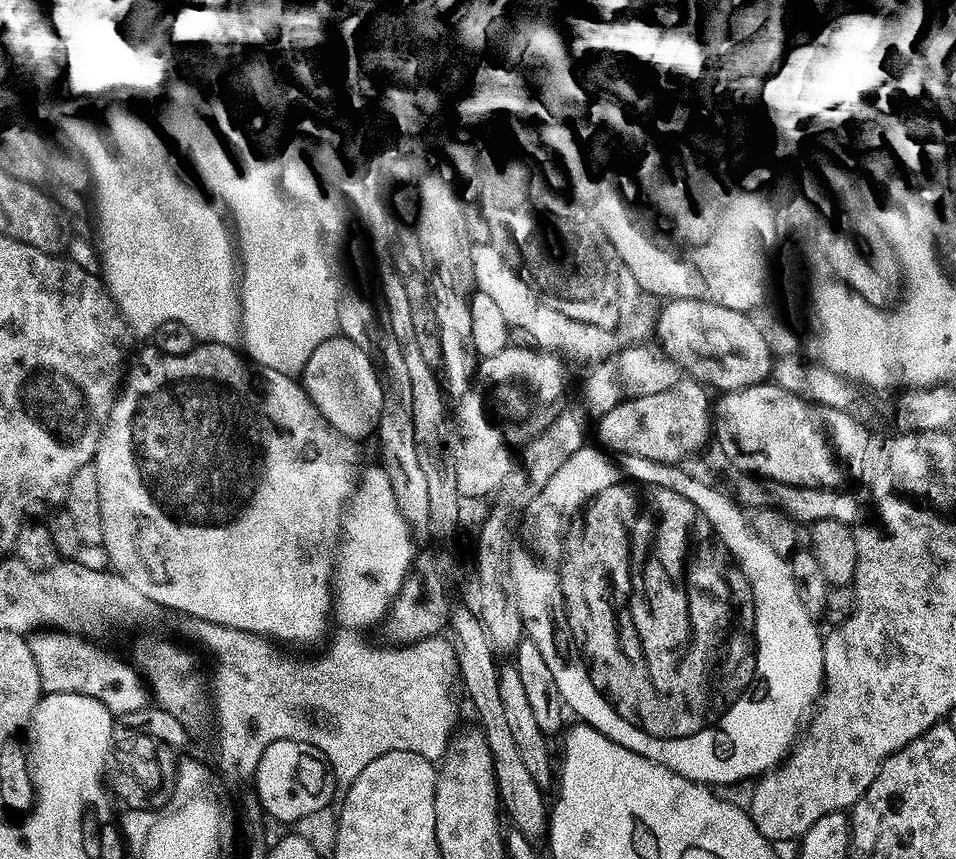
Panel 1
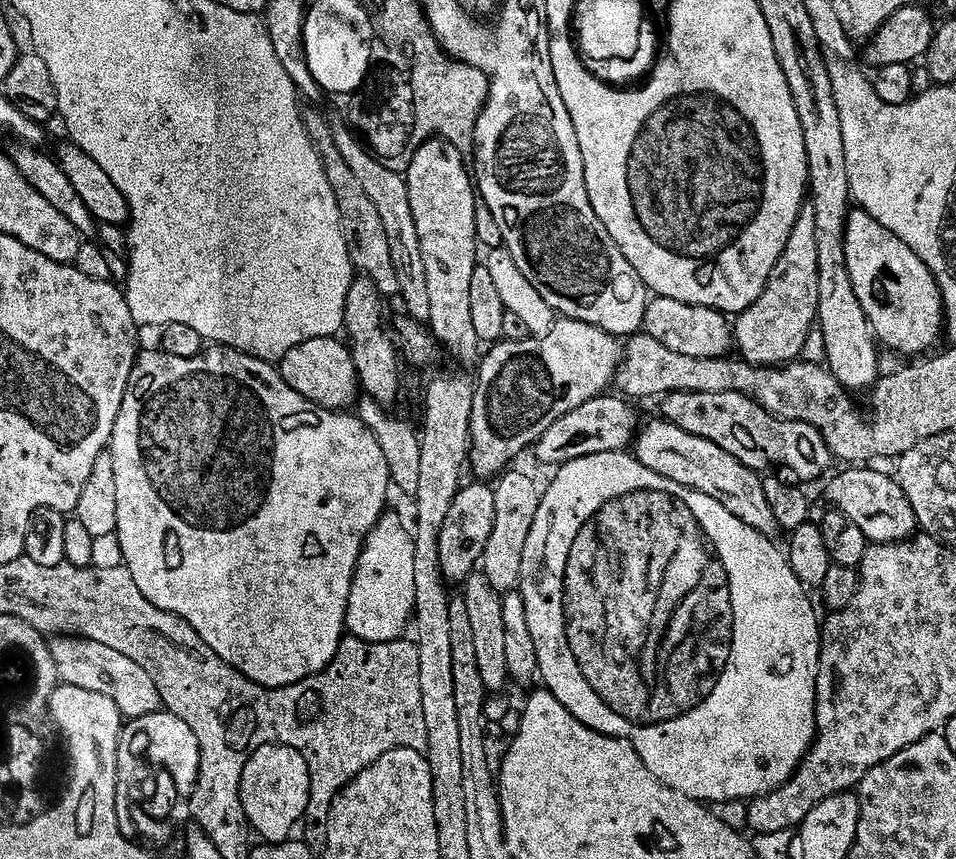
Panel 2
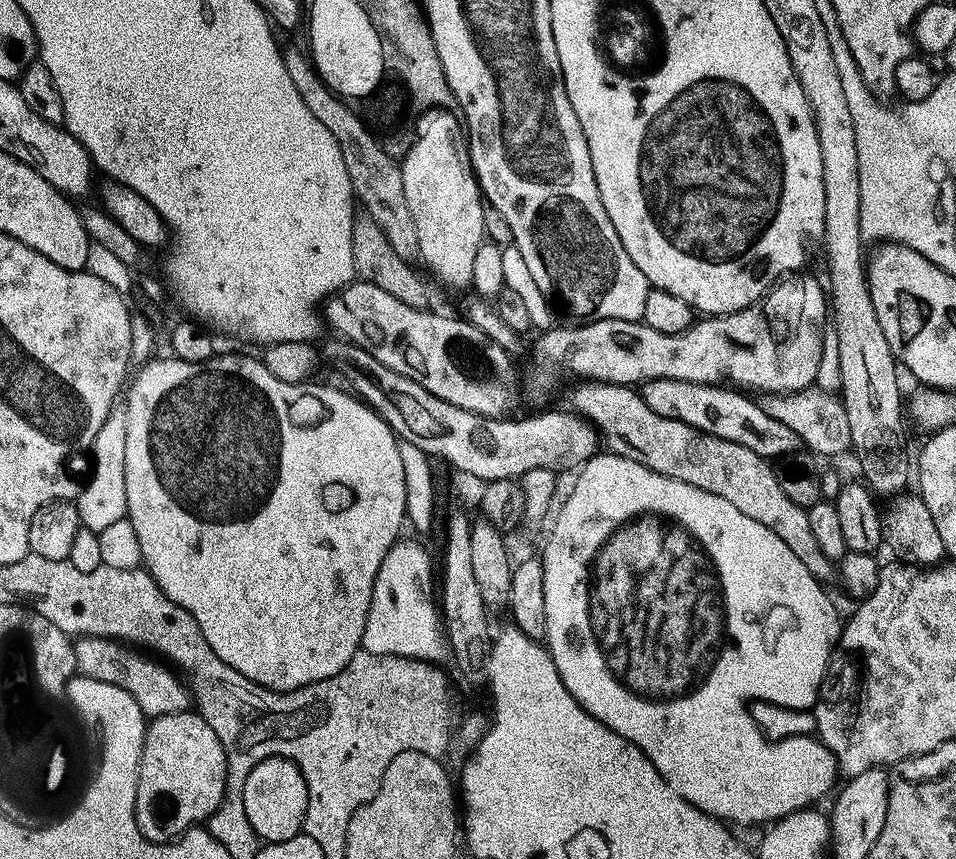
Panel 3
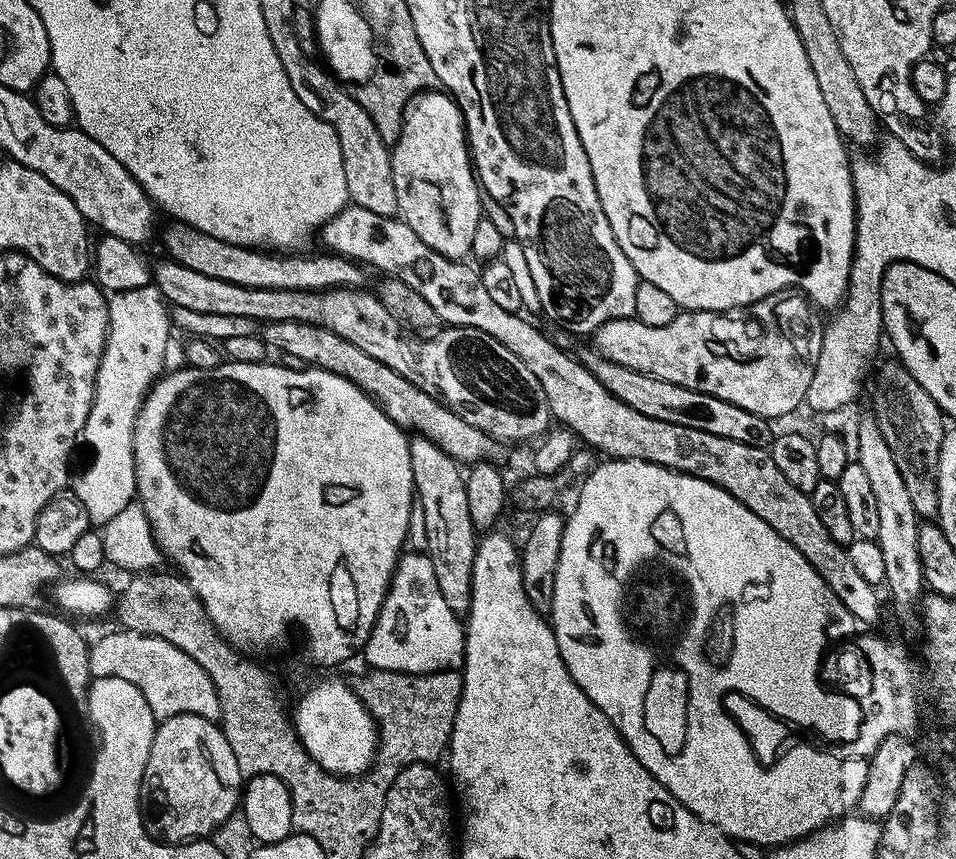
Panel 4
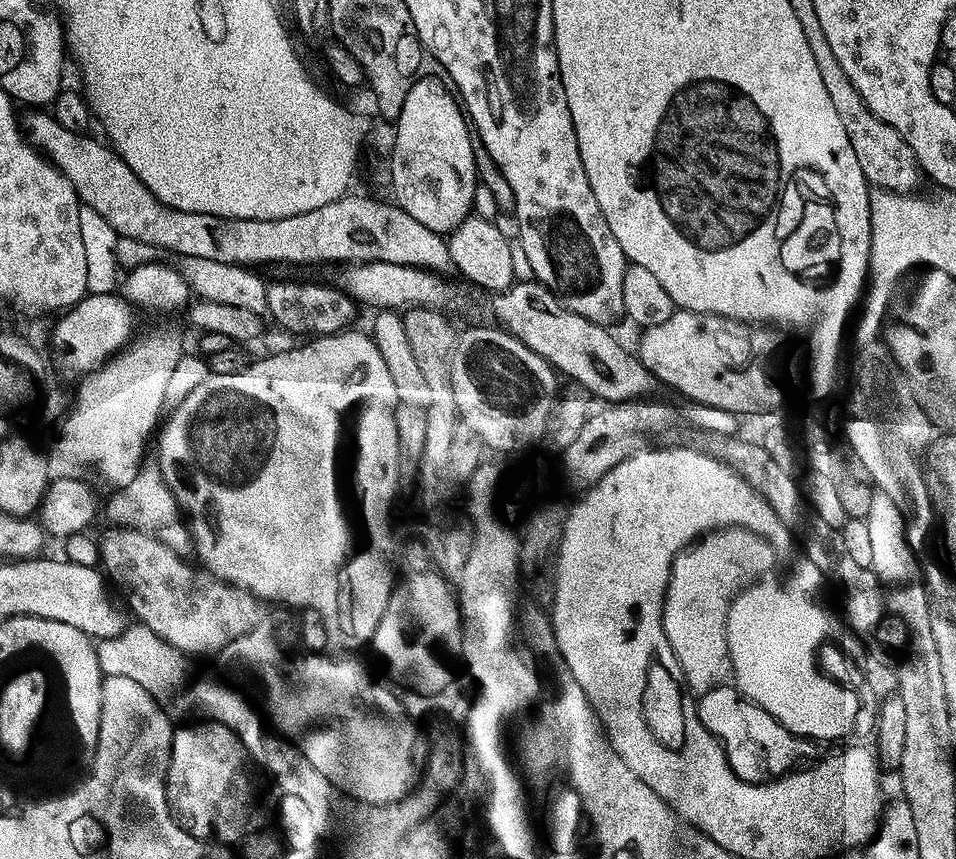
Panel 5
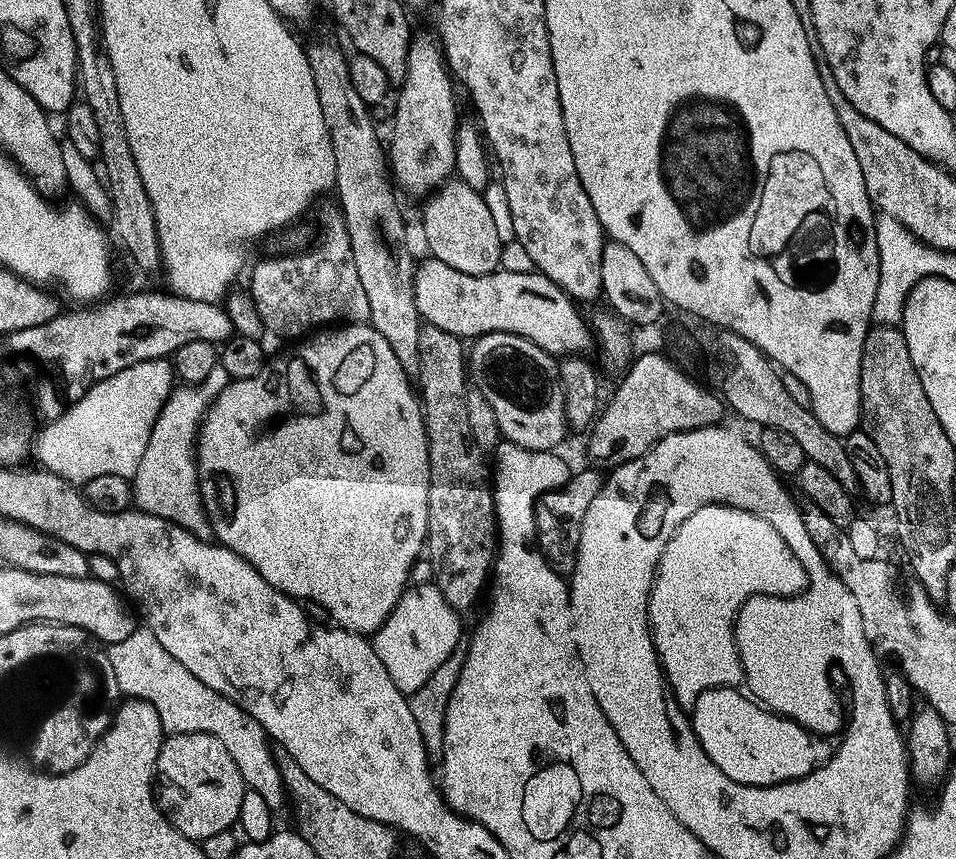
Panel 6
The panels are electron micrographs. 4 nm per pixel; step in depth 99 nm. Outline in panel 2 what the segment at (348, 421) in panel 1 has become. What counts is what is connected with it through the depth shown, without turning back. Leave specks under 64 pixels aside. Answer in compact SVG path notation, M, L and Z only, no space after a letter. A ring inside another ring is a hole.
M319 336L294 345L278 361L278 371L286 386L323 408L347 409L347 404L357 399L358 379L351 347L341 340L336 336Z

